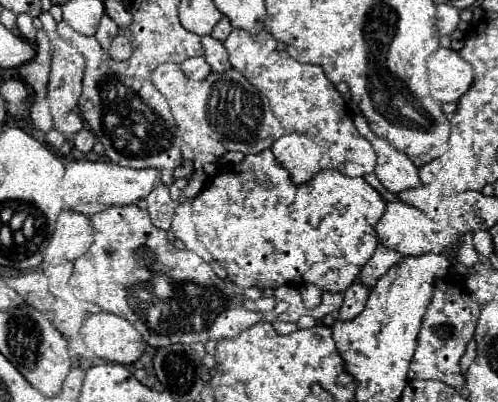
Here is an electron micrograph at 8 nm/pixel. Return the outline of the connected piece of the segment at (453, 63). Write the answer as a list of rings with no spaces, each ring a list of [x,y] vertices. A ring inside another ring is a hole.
[[[439,47],[429,59],[427,69],[431,95],[441,103],[459,101],[471,89],[471,83],[475,83],[471,63],[453,49]]]

